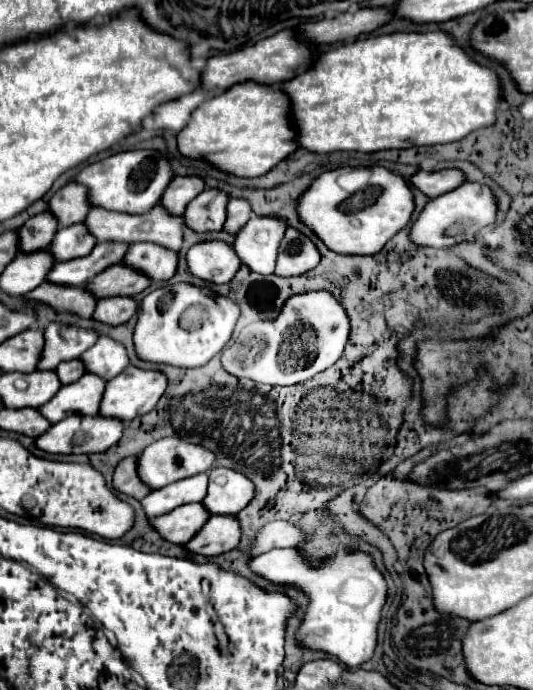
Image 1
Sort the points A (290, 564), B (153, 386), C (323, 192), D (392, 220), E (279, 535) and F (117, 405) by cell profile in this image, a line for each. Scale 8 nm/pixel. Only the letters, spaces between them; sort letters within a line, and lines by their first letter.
A
B F
C D
E

